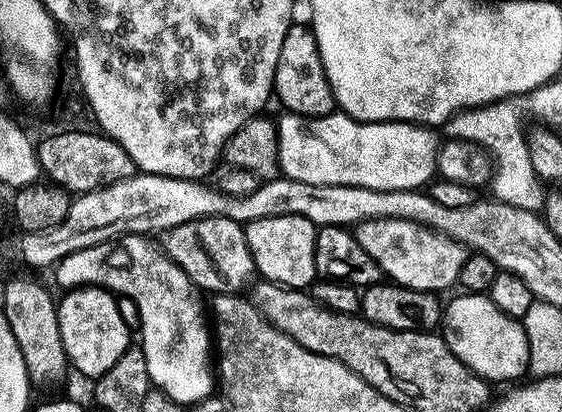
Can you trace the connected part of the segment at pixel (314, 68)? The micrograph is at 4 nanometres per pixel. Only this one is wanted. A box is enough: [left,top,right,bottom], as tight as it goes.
[274,24,336,117]

